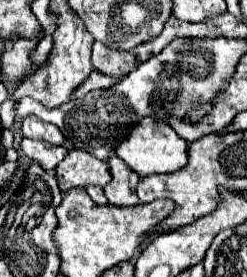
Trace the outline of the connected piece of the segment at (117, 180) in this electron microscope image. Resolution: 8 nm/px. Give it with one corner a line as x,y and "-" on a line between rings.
110,157
110,173
112,181
104,187
104,193
110,201
110,205
126,207
126,205
138,205
140,199
136,197
136,185
140,181
138,173
134,173
120,157

